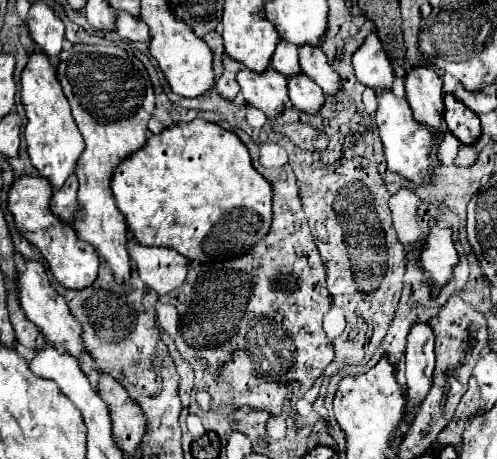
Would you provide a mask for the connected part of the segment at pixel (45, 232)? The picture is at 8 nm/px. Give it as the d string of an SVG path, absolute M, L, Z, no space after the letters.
M20 176L14 180L10 192L8 192L8 210L14 218L16 230L40 250L44 260L48 262L50 272L54 278L70 290L82 290L90 286L98 276L98 252L86 244L84 240L78 240L74 228L70 224L64 224L58 220L50 210L50 198L52 198L52 186L42 176Z

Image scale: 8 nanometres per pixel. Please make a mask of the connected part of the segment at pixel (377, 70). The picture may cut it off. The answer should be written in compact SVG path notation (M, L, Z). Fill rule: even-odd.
M376 32L368 34L364 44L352 56L352 66L356 70L356 78L374 88L374 90L390 90L394 72Z

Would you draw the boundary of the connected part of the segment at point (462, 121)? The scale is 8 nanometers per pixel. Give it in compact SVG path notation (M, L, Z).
M446 94L446 112L444 120L448 124L448 130L462 142L462 144L474 144L480 138L480 118L470 112L462 102L458 102L452 94Z

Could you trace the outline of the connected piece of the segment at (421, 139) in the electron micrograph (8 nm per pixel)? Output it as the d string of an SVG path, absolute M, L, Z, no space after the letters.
M376 92L376 98L378 98L376 124L384 144L384 156L388 160L388 168L408 178L416 186L428 186L432 174L432 162L436 158L430 130L412 118L412 110L404 98L396 98L392 92Z

